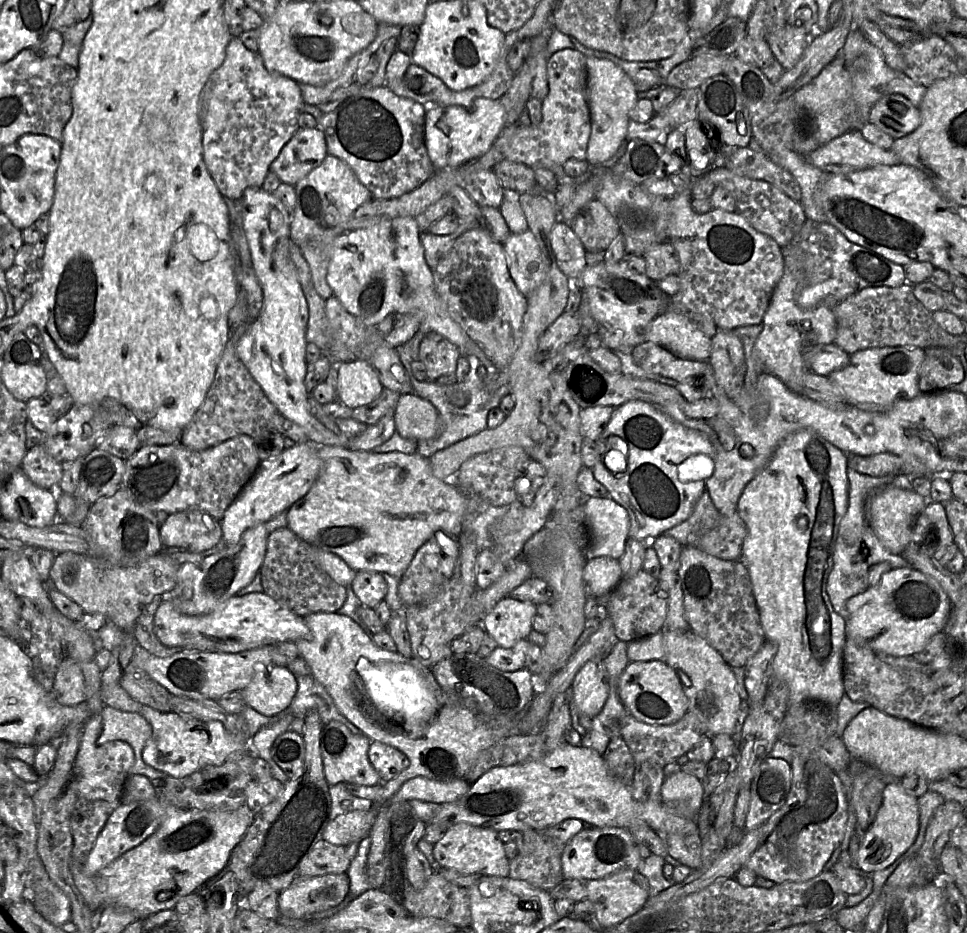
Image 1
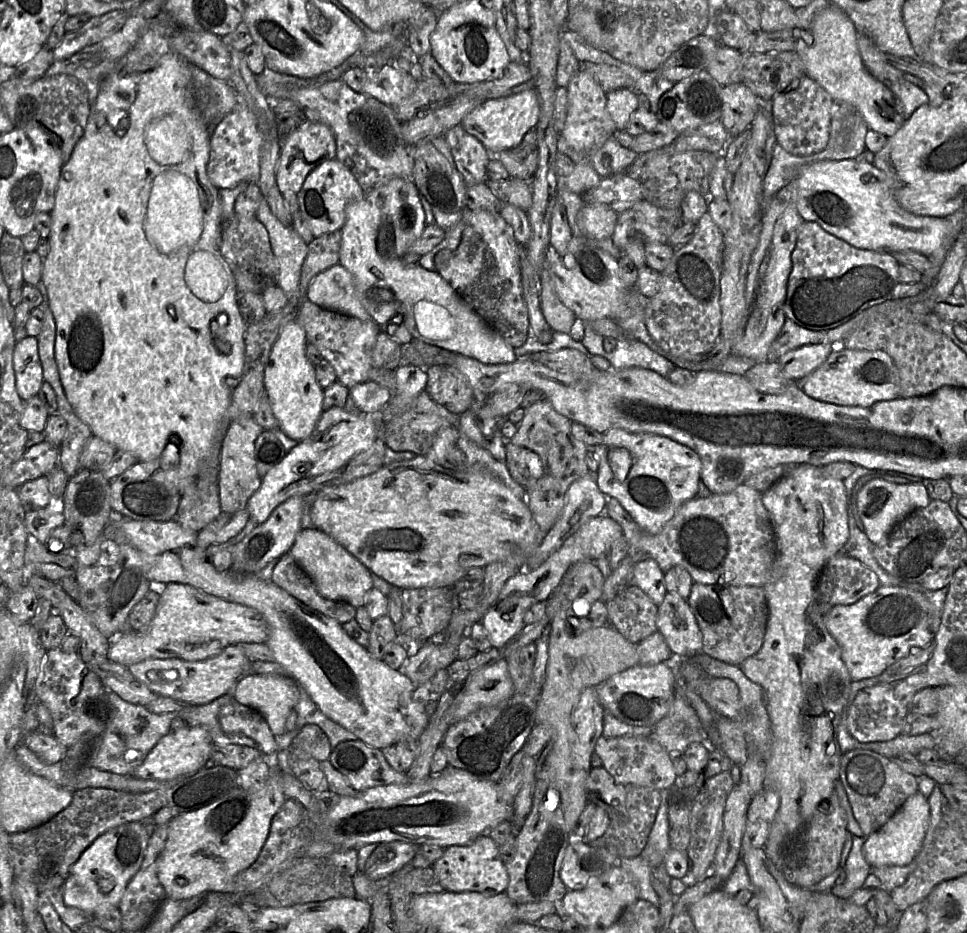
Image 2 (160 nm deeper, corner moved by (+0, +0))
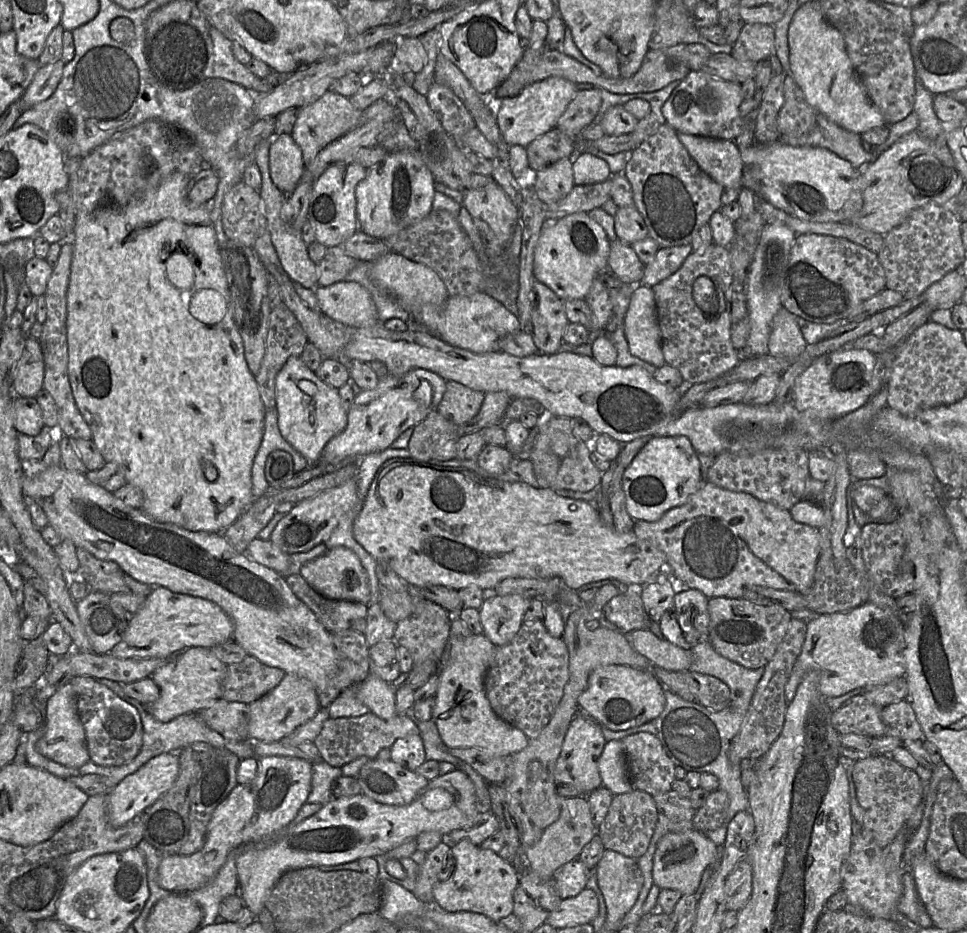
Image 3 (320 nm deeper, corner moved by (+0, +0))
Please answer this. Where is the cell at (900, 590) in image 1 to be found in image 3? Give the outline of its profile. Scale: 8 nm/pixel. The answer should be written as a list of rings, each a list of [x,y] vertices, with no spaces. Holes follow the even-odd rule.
[[[866,602],[852,610],[822,614],[807,622],[806,638],[785,685],[785,698],[791,702],[802,680],[814,673],[820,693],[836,698],[856,688],[879,686],[905,677],[903,658],[904,624],[894,611]]]

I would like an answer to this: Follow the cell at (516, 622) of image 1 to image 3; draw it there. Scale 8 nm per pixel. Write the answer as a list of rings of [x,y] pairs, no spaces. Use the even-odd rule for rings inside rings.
[[[487,594],[483,604],[479,608],[483,634],[497,647],[509,643],[524,623],[523,617],[532,599],[533,598],[526,598],[516,594]]]

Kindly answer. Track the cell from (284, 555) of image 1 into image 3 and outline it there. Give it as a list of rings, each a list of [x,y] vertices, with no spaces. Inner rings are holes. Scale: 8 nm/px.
[[[299,573],[283,576],[291,591],[313,612],[329,632],[338,633],[350,629],[353,620],[366,618],[367,604],[323,597]]]

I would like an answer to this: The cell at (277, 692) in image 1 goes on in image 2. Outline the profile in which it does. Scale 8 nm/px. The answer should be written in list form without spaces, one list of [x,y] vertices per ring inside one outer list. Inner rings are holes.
[[[248,672],[234,686],[232,697],[238,703],[258,711],[277,736],[286,731],[286,720],[295,711],[297,683],[288,675]]]

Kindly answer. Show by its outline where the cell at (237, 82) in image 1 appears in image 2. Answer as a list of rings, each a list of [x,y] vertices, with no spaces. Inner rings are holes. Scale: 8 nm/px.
[[[237,105],[211,130],[206,165],[211,183],[219,190],[233,188],[241,183],[257,183],[262,146],[263,136],[255,116],[247,106]]]

